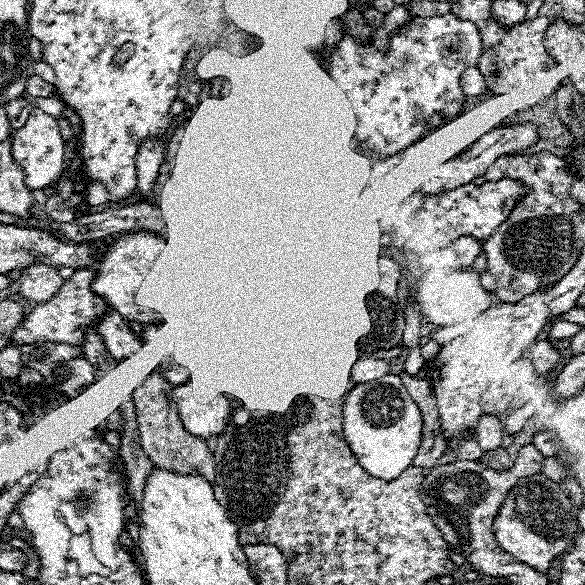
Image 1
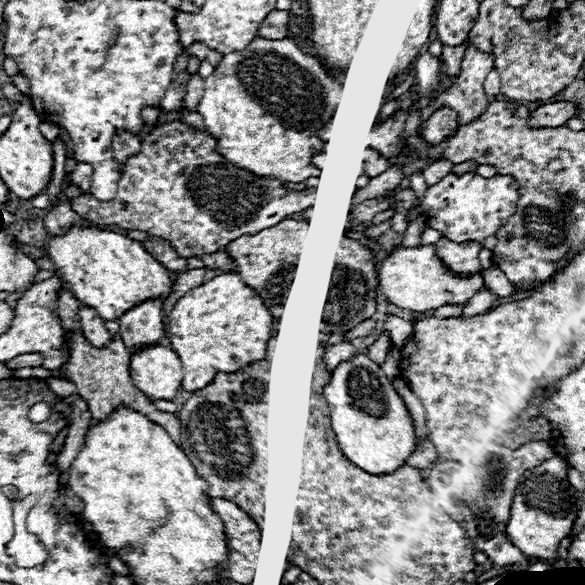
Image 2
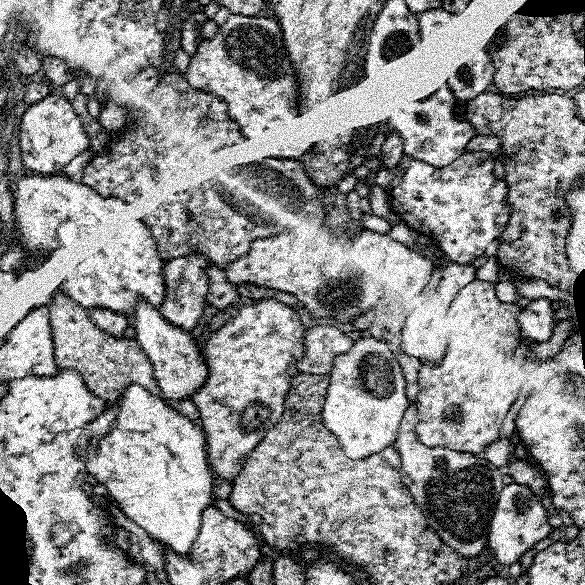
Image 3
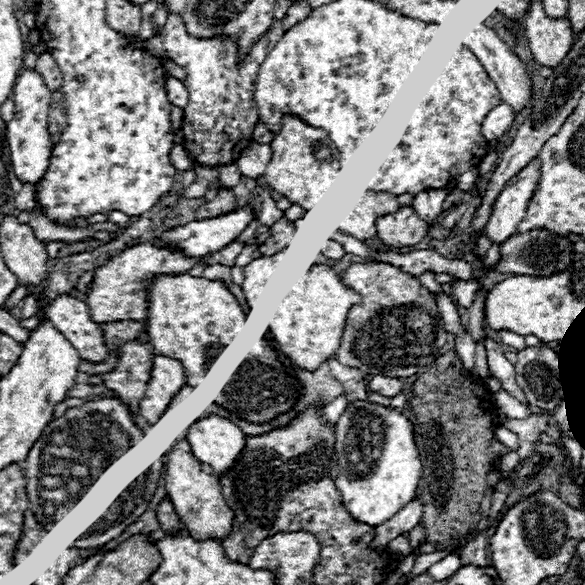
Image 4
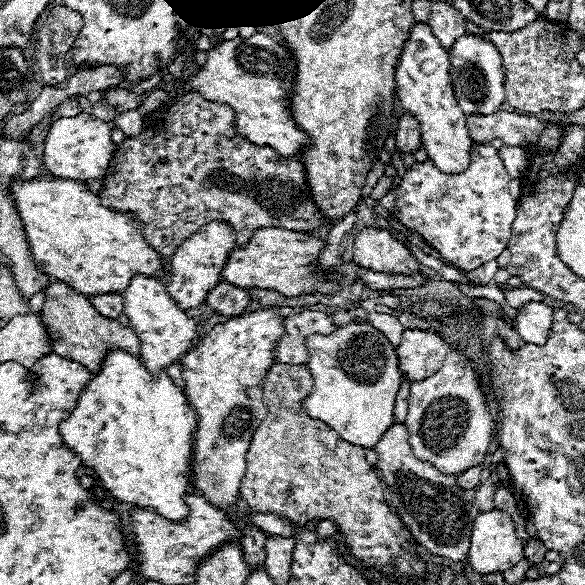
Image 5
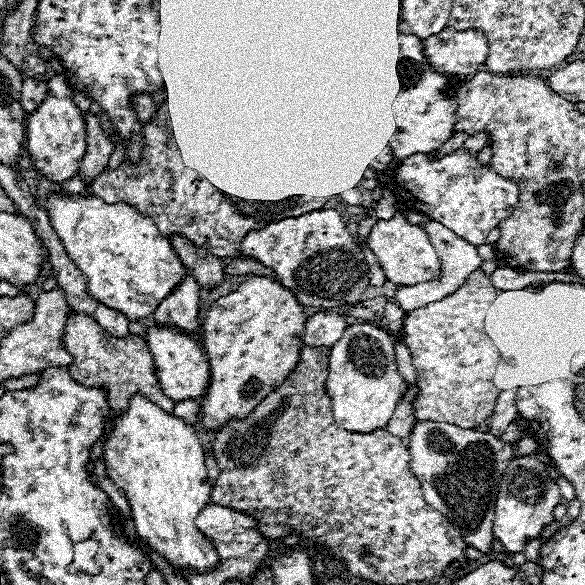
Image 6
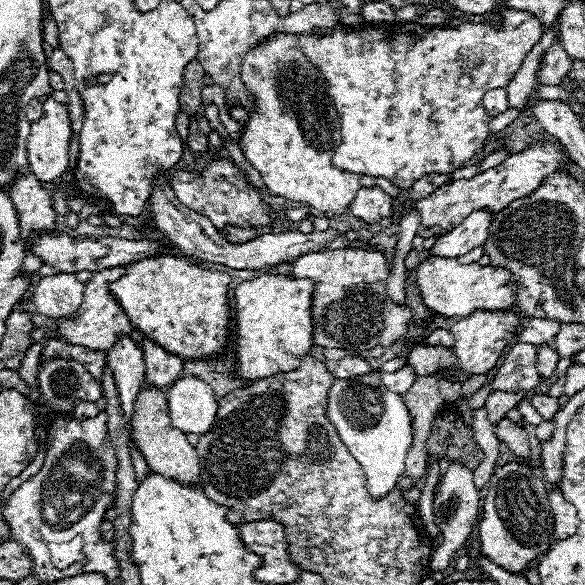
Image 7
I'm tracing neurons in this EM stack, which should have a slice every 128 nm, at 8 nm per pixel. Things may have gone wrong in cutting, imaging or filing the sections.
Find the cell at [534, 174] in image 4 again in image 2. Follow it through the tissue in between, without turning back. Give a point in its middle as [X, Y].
[464, 258]

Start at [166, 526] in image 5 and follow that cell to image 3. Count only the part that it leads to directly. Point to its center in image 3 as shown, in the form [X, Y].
[226, 549]

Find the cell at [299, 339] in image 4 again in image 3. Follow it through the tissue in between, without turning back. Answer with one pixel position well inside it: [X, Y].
[251, 362]

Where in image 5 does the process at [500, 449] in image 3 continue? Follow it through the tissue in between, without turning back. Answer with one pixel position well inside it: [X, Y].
[472, 478]

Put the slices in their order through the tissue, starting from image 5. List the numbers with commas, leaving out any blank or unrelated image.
5, 3, 6, 2, 1, 7, 4

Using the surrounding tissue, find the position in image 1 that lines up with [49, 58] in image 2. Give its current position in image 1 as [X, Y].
[72, 48]

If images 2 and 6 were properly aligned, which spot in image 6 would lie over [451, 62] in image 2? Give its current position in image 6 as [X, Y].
[429, 49]

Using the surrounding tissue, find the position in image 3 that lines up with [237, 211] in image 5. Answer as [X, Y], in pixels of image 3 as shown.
[224, 210]

